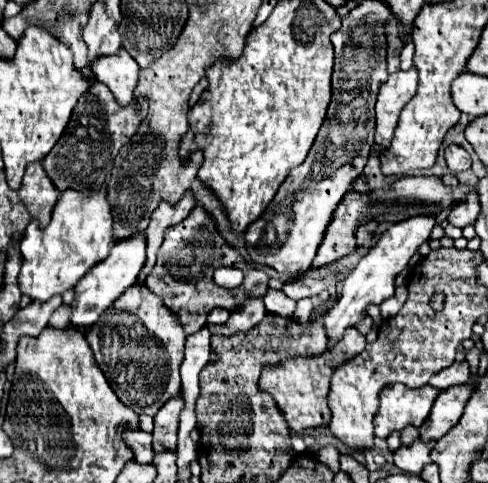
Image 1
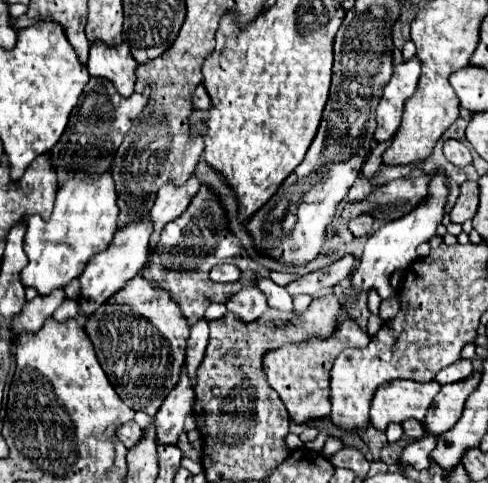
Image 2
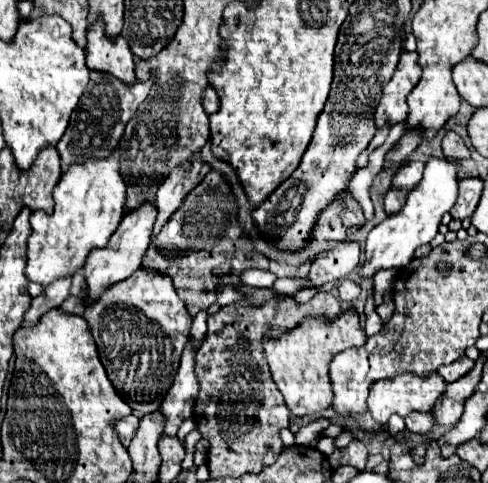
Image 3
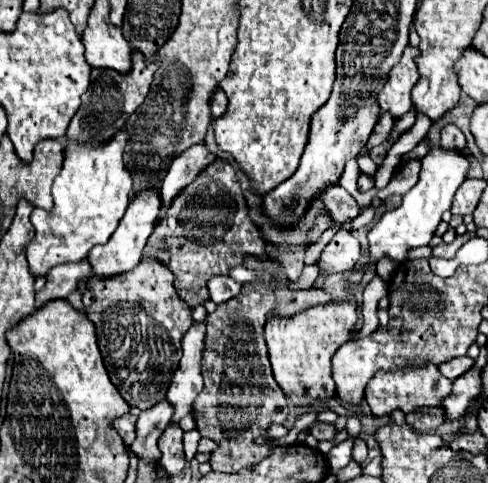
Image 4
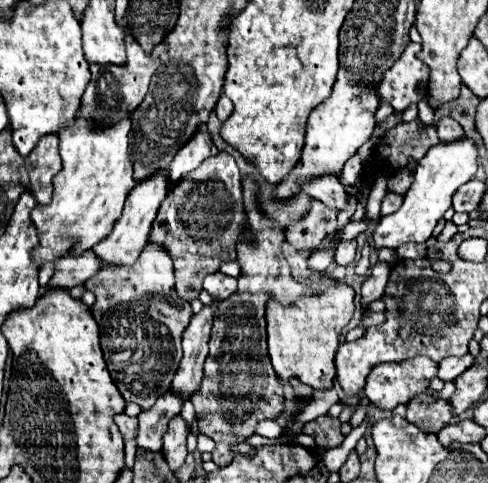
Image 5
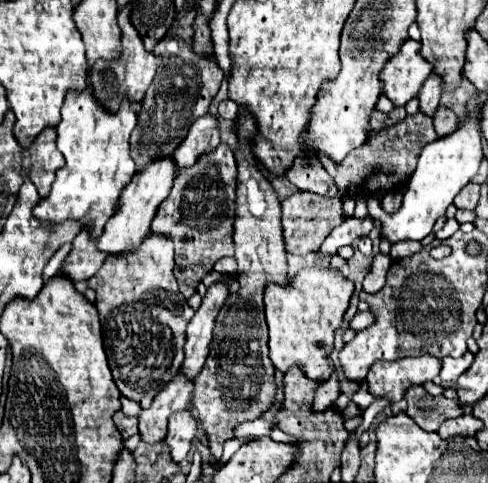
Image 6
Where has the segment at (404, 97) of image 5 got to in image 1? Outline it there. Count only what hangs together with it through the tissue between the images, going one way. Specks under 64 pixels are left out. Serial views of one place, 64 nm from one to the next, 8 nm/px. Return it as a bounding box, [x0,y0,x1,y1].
[374,68,418,148]

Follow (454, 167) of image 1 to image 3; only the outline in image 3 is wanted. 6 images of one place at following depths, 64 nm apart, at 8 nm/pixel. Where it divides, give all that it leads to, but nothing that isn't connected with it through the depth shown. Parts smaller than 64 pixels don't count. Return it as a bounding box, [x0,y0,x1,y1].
[442,130,470,160]

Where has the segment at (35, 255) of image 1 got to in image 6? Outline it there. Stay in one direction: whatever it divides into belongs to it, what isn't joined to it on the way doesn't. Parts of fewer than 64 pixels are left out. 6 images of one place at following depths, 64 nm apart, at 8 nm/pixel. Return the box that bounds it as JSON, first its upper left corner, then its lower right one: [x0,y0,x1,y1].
[32,88,136,240]

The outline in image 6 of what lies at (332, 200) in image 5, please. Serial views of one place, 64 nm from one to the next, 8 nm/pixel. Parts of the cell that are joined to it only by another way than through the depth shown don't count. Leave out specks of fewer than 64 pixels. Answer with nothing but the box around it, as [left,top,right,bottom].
[286,158,338,198]

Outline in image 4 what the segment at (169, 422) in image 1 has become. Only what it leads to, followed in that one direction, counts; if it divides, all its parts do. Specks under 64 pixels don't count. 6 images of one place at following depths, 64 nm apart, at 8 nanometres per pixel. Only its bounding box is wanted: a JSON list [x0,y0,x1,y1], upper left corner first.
[166,324,206,424]

